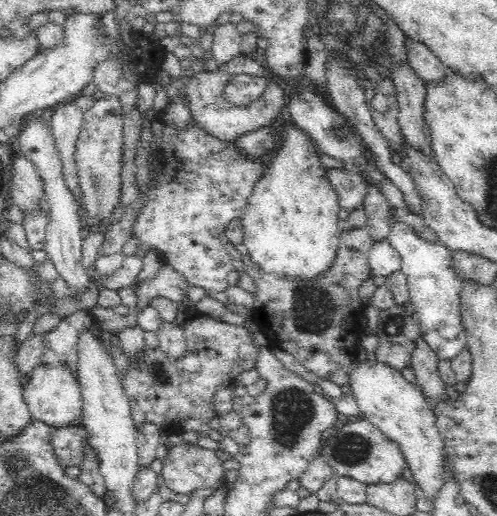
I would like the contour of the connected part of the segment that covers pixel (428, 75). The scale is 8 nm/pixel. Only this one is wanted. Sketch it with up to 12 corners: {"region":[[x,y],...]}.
{"region":[[408,39],[408,63],[418,78],[438,84],[446,65],[424,44]]}

